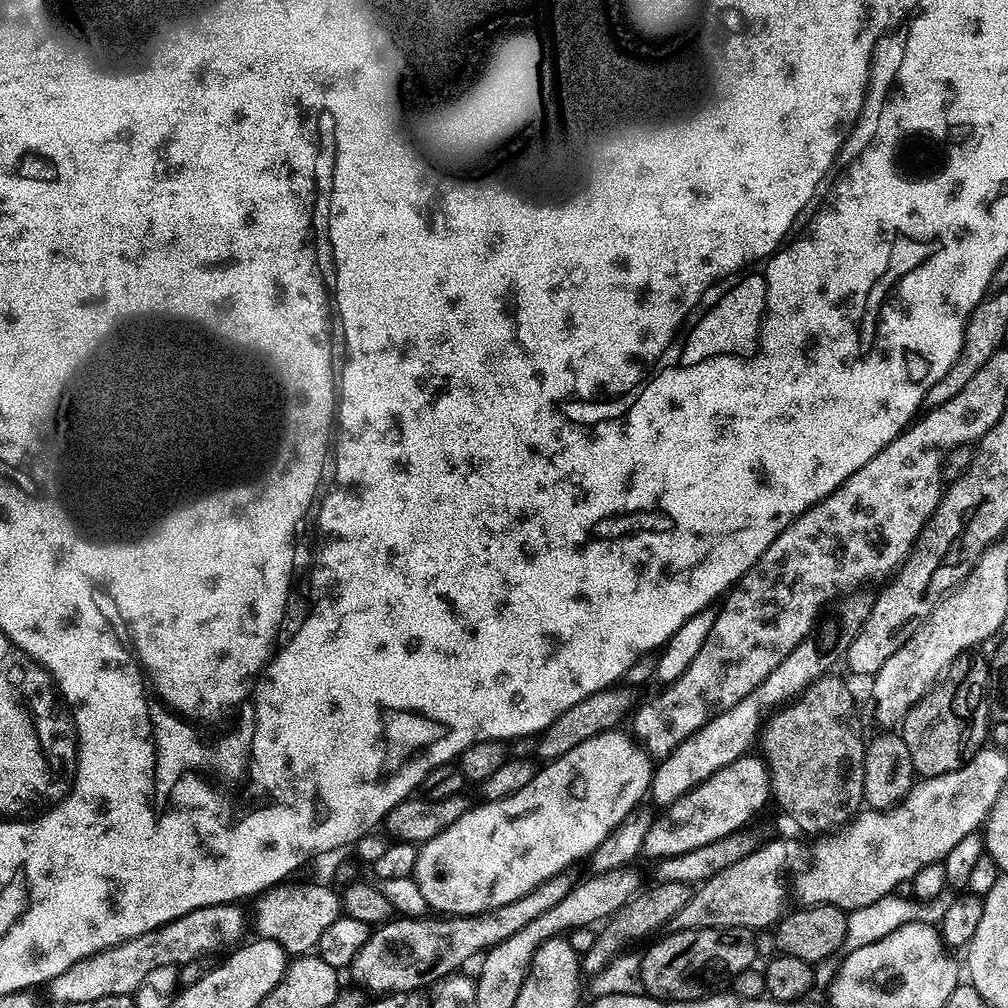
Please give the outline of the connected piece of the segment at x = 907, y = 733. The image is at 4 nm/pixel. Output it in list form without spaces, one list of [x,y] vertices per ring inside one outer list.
[[[950,686],[936,692],[936,695],[924,696],[904,716],[902,735],[917,777],[950,774],[950,770],[958,770],[975,752],[985,747],[986,742],[980,739],[980,732],[964,732],[964,724],[956,720],[960,704],[952,700],[952,692],[956,689]]]

